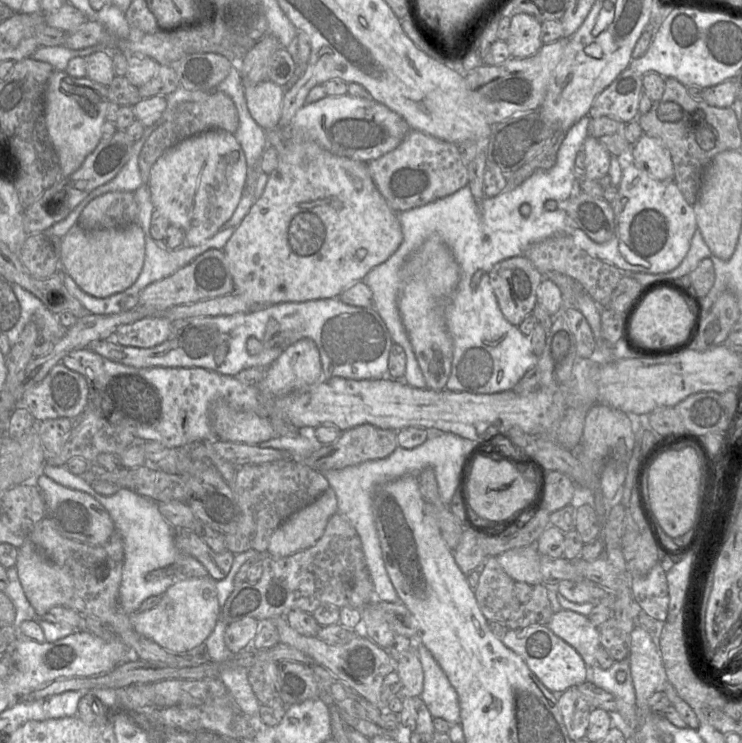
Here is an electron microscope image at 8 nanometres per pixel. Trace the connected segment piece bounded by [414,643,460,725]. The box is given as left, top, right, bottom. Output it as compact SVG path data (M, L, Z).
M415 643L424 672L421 699L433 718L442 718L451 725L460 723L458 695L448 677L430 651Z

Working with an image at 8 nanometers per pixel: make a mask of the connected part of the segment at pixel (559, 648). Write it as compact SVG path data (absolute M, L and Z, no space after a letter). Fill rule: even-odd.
M529 625L517 630L508 630L502 642L519 655L541 683L554 694L561 694L586 681L587 665L582 657L547 625Z

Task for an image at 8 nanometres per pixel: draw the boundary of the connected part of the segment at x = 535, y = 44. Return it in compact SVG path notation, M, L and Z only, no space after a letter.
M525 13L513 15L506 43L511 58L527 58L534 55L543 46L541 22Z

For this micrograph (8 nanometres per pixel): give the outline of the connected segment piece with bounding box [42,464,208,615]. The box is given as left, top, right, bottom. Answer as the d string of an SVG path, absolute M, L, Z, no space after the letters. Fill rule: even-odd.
M44 464L42 473L56 483L77 491L84 492L97 500L109 513L115 529L123 539L124 564L119 587L119 604L126 614L137 612L141 603L152 596L163 595L175 583L169 575L148 579L147 575L154 570L163 570L177 563L181 566L184 578L208 576L206 568L195 558L180 553L174 544L174 528L163 518L158 510L158 503L141 496L129 489L120 488L115 494L103 496L80 476L69 472L64 466Z

